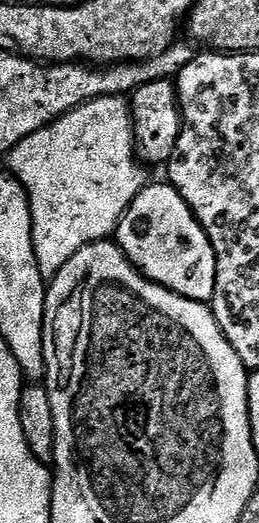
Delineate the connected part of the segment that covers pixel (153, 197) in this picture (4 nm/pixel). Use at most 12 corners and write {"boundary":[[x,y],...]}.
{"boundary":[[172,184],[146,186],[115,240],[145,279],[212,301],[217,255]]}

